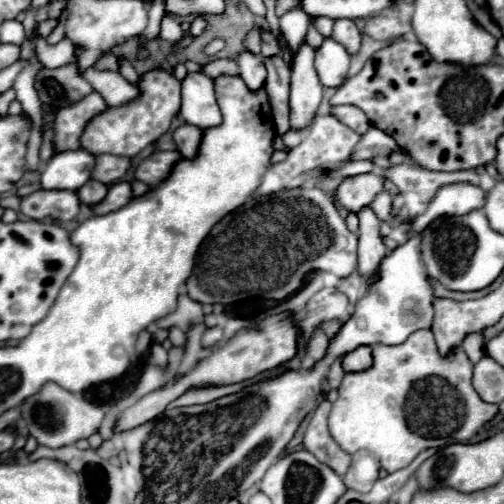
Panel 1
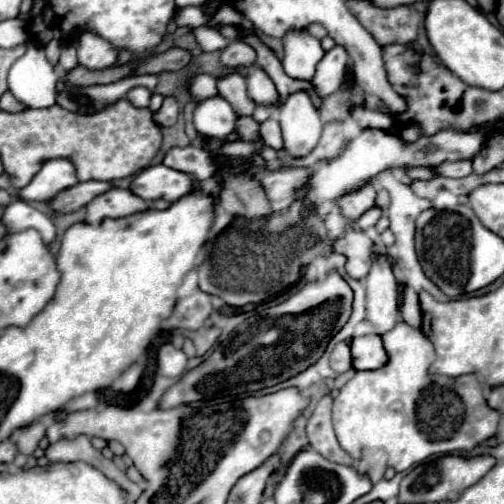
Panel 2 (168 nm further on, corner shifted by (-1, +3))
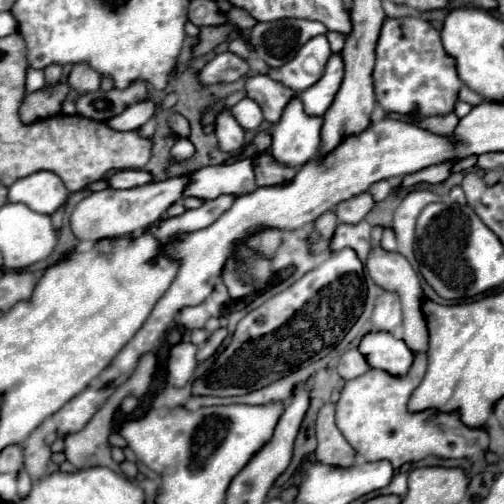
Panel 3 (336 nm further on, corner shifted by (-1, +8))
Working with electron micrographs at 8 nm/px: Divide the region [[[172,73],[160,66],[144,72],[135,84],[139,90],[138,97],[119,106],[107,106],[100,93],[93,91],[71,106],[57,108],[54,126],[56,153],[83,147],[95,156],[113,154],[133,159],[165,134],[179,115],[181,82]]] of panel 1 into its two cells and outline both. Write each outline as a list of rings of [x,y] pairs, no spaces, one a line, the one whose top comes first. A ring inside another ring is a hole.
[[[157,66],[140,75],[135,84],[139,90],[138,97],[119,106],[107,106],[100,114],[93,116],[80,136],[81,147],[95,156],[113,154],[113,156],[133,159],[142,149],[156,142],[170,128],[173,119],[179,115],[181,107],[181,82],[172,73],[172,71]]]
[[[93,91],[71,106],[57,108],[54,126],[56,153],[80,148],[80,136],[86,124],[106,107],[106,101],[100,96],[100,93]]]

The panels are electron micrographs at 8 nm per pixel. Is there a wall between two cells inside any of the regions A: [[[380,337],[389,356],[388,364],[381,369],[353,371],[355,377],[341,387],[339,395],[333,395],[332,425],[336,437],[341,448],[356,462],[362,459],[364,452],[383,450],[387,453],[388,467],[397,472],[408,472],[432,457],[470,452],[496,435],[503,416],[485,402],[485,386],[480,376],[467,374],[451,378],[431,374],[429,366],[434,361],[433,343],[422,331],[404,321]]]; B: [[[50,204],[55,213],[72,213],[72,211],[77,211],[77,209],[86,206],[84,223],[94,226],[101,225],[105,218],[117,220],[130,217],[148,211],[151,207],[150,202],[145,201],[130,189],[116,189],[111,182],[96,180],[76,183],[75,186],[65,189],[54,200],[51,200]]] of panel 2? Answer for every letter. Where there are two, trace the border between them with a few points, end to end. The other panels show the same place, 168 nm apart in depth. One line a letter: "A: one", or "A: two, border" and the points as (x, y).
A: one
B: two, border (113, 188), (97, 195), (86, 206)

